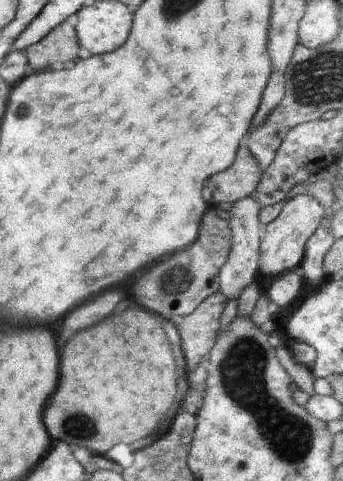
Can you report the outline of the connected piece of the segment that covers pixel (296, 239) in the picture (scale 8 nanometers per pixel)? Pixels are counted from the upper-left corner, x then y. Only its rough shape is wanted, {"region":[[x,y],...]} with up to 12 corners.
{"region":[[299,189],[263,228],[257,279],[299,267],[325,210]]}

